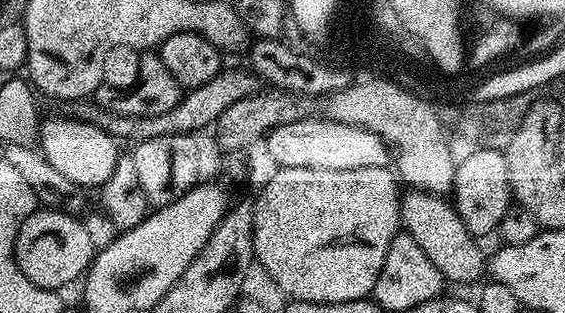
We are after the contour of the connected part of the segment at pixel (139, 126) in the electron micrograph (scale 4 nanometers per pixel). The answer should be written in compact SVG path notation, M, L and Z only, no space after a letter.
M223 69L218 72L212 81L204 85L187 90L180 102L172 105L168 113L156 113L155 115L141 115L140 117L128 117L127 115L113 115L99 107L93 101L82 101L77 104L77 118L86 123L94 123L100 129L104 129L109 135L113 135L119 141L130 139L134 143L148 141L148 137L164 137L165 135L194 135L202 131L206 126L217 124L220 113L228 109L228 105L236 105L236 101L248 99L259 90L260 83L249 70L229 71Z

